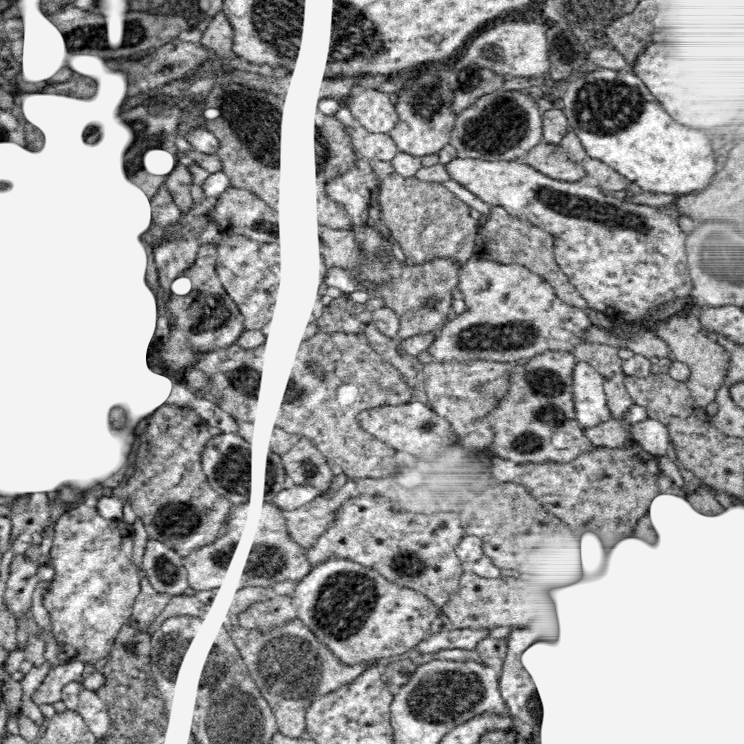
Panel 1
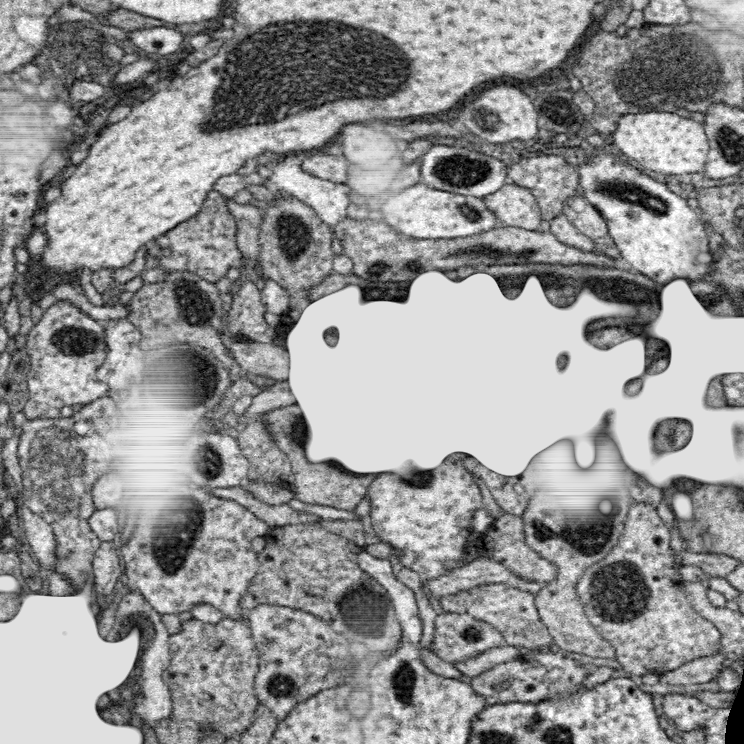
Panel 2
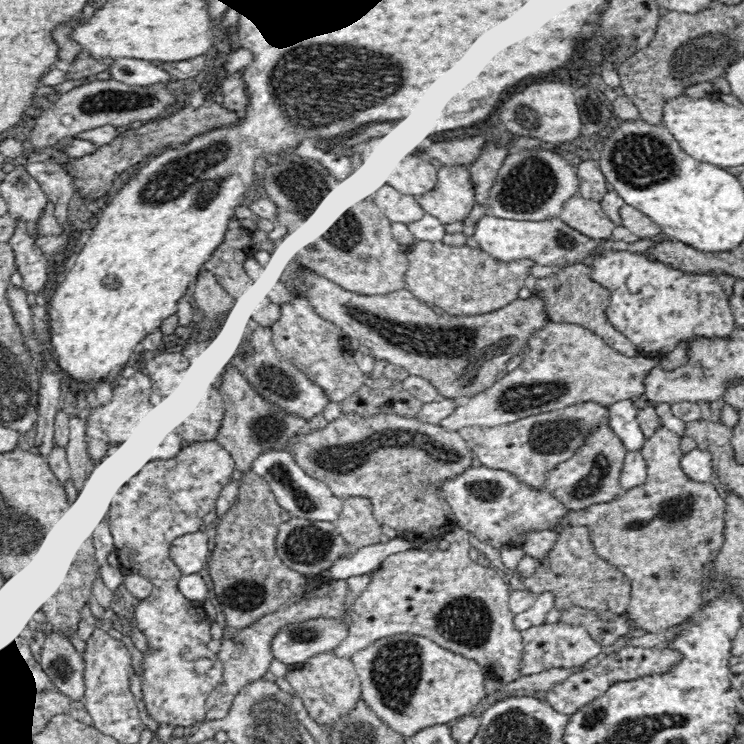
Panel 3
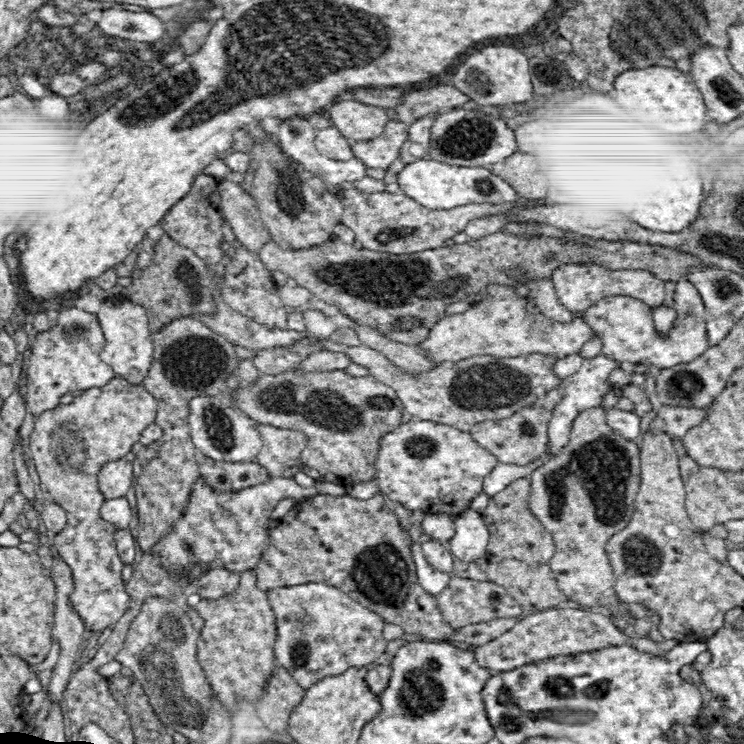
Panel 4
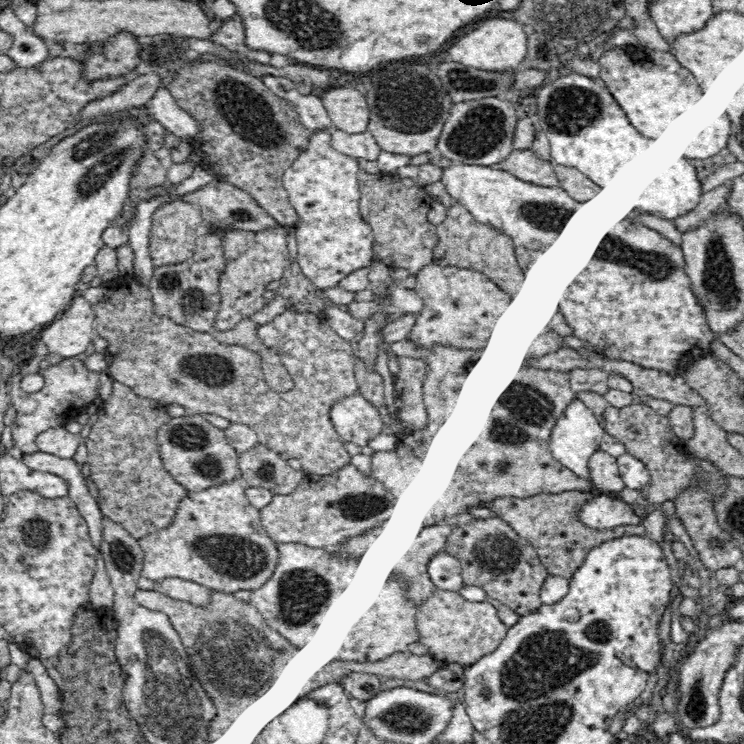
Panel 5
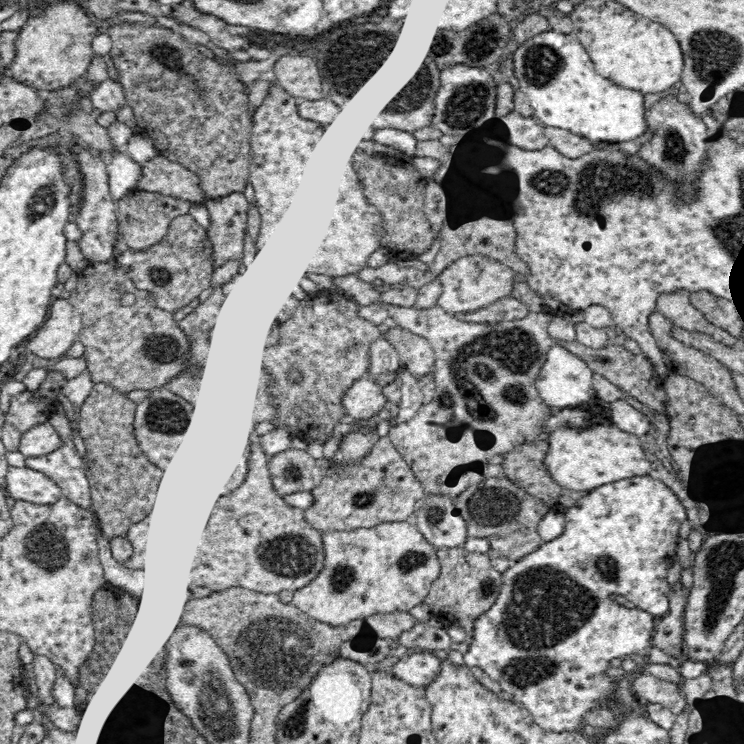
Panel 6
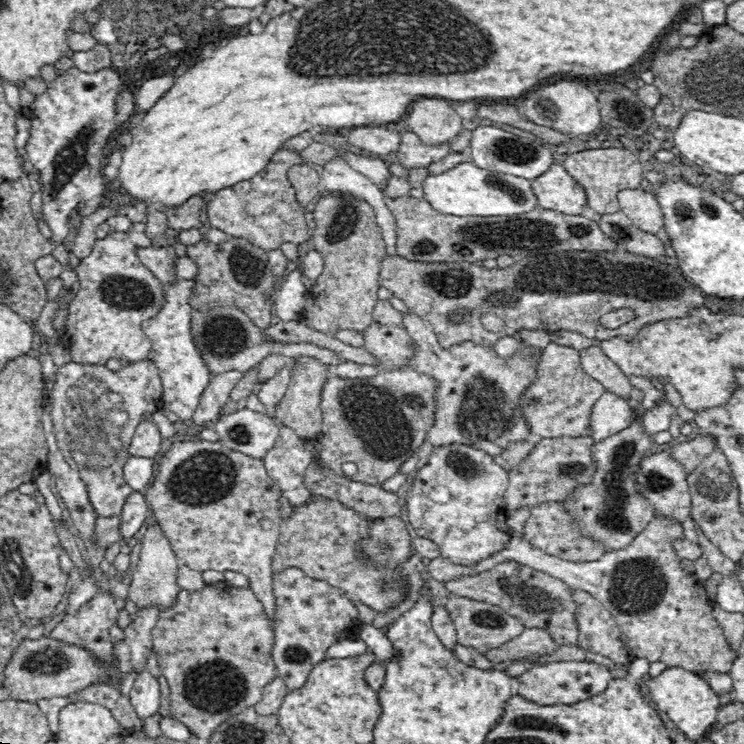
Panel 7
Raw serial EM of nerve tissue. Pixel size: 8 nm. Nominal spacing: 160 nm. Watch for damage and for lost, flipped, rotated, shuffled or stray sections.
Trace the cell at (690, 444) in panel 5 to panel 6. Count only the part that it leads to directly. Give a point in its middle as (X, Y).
(679, 359)

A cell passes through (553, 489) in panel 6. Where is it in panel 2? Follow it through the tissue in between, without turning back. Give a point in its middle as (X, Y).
(576, 520)

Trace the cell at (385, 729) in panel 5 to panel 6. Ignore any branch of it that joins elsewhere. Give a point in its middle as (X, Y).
(420, 668)

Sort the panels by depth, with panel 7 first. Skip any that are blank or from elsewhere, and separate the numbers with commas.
7, 2, 4, 3, 1, 5, 6

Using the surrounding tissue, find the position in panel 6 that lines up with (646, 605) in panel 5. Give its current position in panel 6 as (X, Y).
(658, 548)

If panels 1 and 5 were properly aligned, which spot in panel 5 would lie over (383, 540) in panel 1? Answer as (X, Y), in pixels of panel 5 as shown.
(339, 540)

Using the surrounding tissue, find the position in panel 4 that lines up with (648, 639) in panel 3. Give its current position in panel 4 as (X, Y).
(563, 604)

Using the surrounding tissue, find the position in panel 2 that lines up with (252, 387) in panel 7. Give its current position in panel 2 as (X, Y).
(218, 428)

